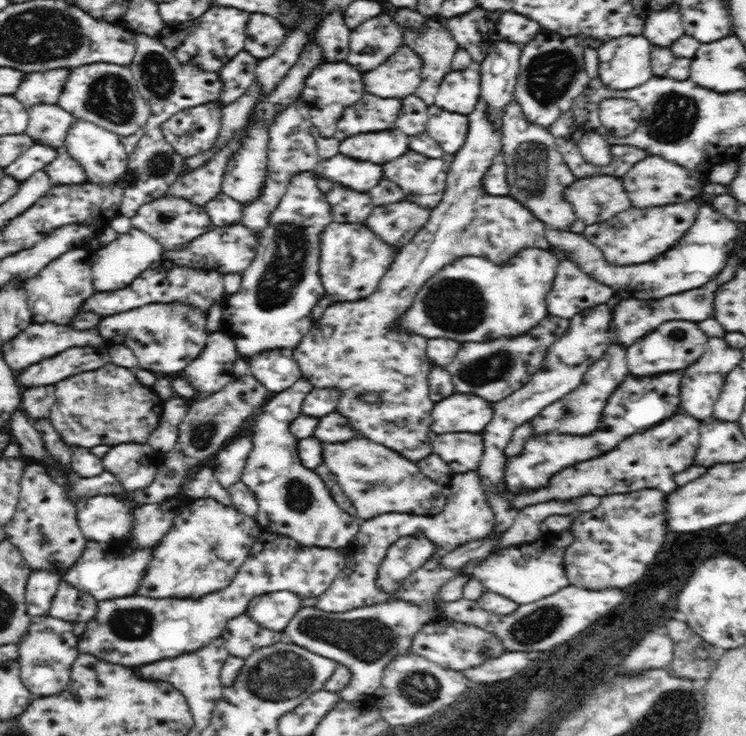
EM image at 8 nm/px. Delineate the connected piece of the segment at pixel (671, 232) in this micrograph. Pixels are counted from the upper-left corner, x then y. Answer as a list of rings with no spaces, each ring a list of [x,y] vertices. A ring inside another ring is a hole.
[[[694,200],[680,204],[665,204],[659,207],[630,208],[616,214],[614,218],[587,225],[580,234],[604,253],[606,261],[613,265],[642,264],[668,252],[684,234],[692,228],[698,216],[700,204]]]

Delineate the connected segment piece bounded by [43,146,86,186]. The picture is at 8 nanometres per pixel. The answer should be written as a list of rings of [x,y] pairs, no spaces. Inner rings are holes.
[[[62,146],[57,148],[58,156],[43,169],[48,173],[53,186],[86,183],[86,171],[77,160],[72,159]]]

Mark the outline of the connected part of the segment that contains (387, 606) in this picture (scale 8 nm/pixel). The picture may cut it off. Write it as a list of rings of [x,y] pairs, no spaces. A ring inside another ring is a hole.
[[[390,600],[376,606],[355,608],[340,614],[322,612],[316,608],[302,608],[286,627],[285,641],[320,654],[351,670],[350,686],[339,691],[348,702],[360,701],[381,687],[381,678],[386,665],[395,656],[410,652],[416,633],[436,620],[435,602],[412,604],[403,600]]]

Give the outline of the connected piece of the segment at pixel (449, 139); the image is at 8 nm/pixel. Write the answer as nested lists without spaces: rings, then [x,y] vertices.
[[[436,105],[430,106],[428,112],[430,112],[430,120],[428,120],[430,138],[434,138],[446,154],[456,154],[466,143],[468,116],[448,112]]]

